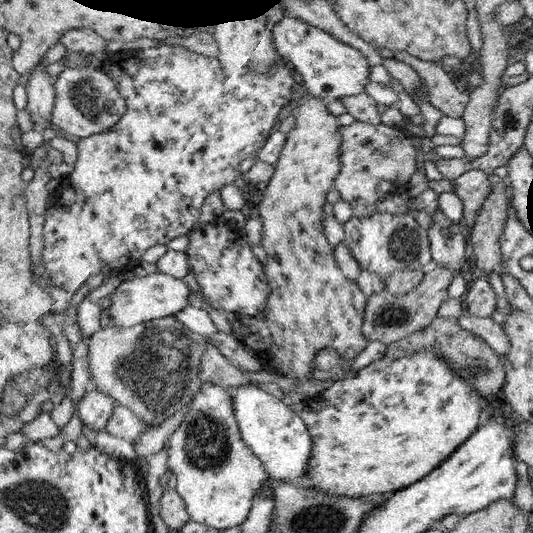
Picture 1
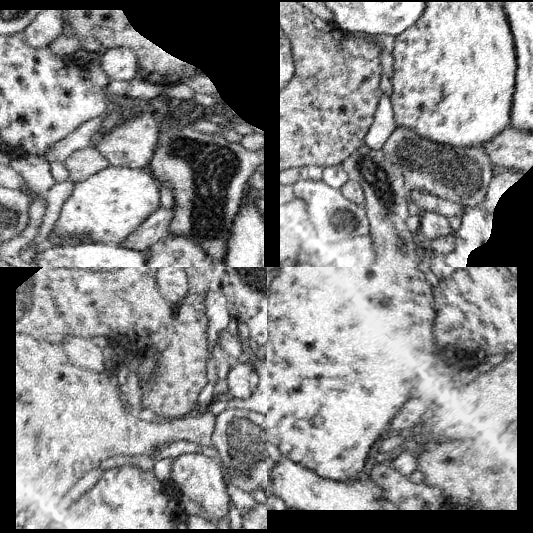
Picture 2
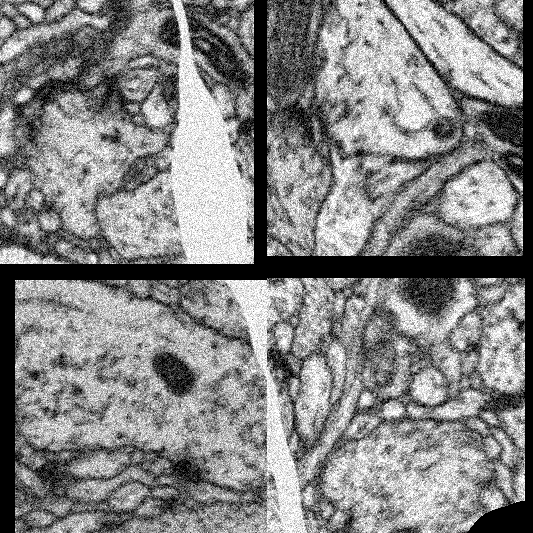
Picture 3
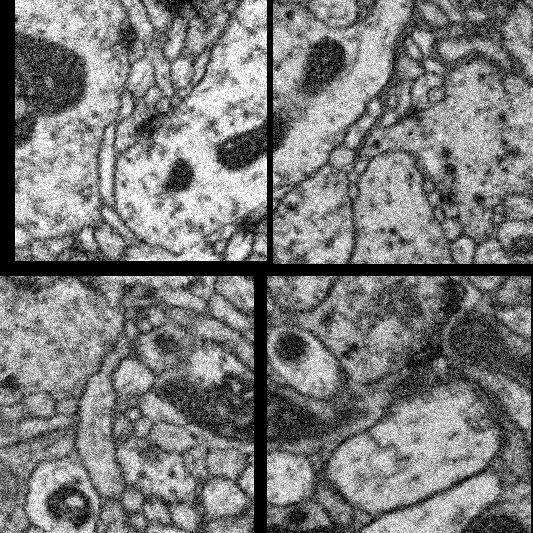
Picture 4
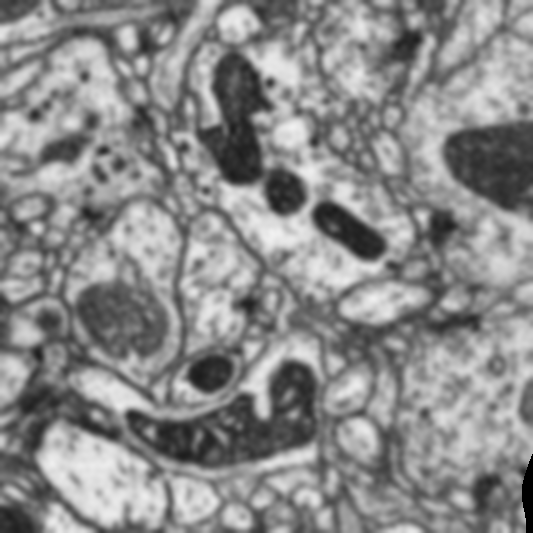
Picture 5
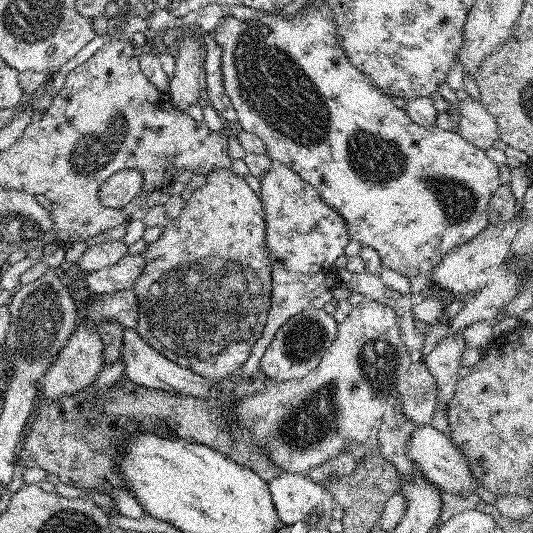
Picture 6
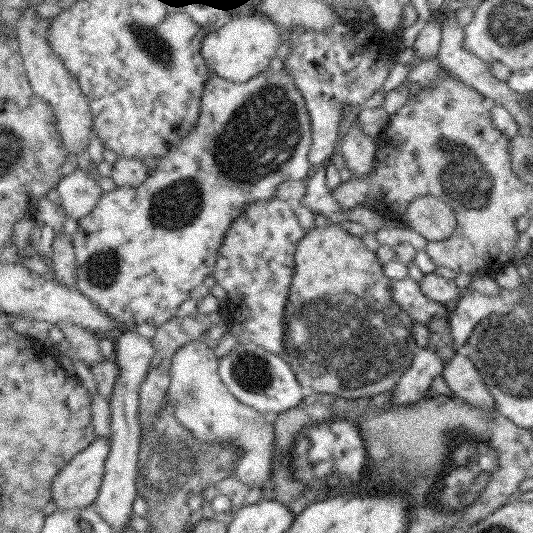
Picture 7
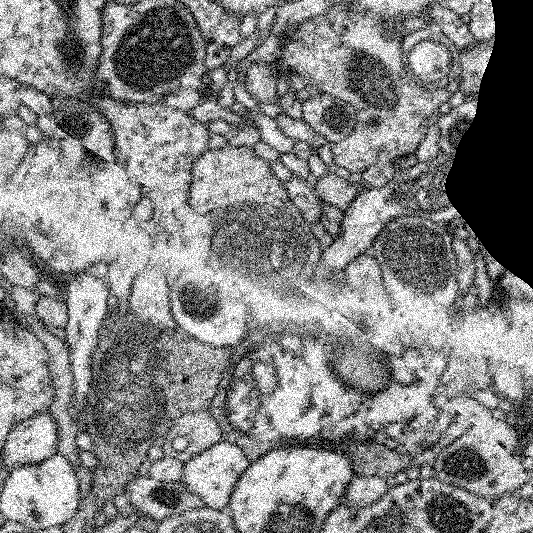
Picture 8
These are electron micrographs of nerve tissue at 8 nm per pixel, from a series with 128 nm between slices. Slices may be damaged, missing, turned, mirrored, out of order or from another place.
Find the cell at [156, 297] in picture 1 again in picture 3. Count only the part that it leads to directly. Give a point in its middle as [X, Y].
[312, 407]

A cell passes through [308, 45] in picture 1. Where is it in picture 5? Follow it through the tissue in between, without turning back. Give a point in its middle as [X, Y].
[236, 24]

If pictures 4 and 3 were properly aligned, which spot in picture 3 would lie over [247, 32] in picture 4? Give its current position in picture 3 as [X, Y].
[59, 423]

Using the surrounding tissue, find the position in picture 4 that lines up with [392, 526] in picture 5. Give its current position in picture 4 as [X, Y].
[76, 457]

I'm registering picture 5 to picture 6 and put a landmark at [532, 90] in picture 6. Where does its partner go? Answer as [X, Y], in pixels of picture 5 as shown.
[464, 145]

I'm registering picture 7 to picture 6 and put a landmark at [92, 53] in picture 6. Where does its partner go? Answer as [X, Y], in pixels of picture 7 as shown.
[454, 72]

